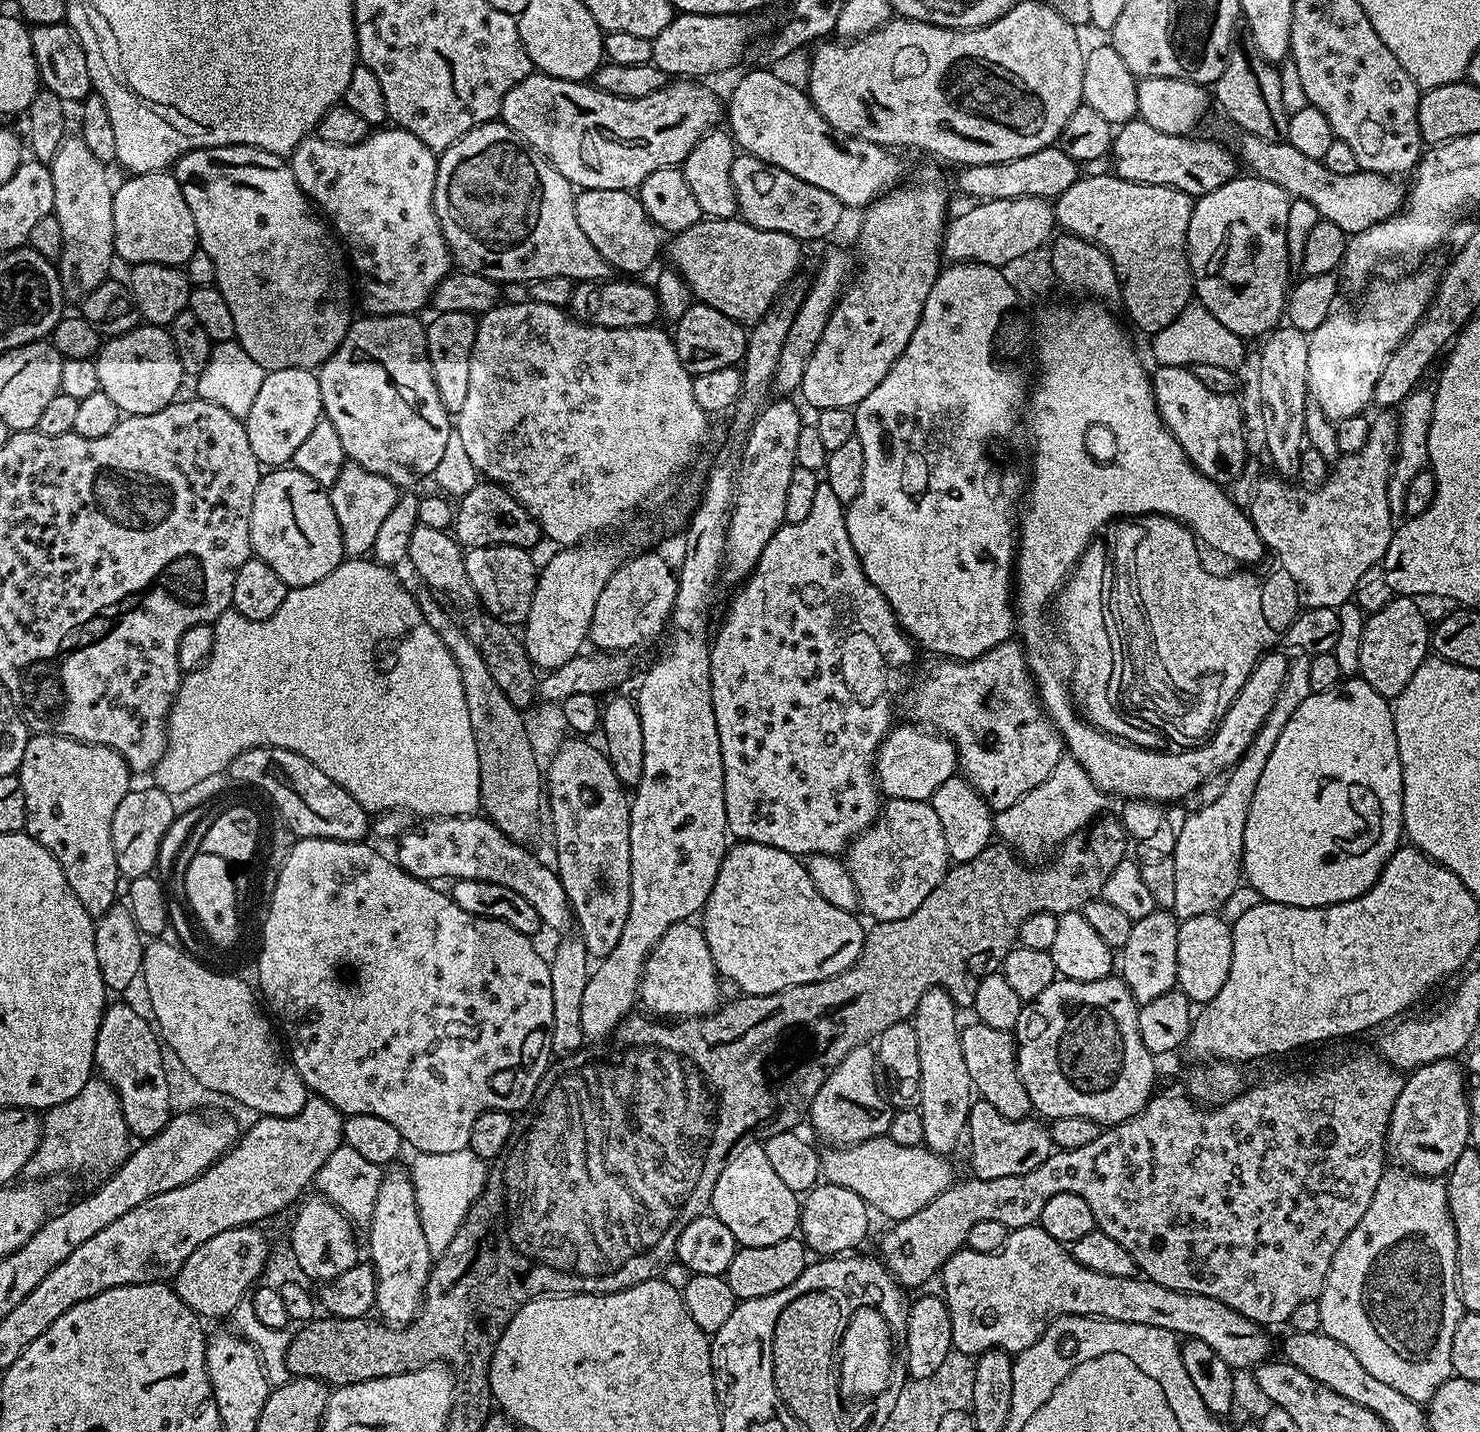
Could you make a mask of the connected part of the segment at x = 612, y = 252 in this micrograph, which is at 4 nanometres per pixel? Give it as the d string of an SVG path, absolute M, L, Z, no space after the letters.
M585 188L576 192L576 213L578 214L578 226L582 226L582 234L594 242L594 246L602 254L602 258L608 264L609 269L618 271L620 274L640 274L644 272L656 260L656 255L661 255L660 236L655 224L648 215L644 213L644 208L640 205L639 195L628 190L594 190Z

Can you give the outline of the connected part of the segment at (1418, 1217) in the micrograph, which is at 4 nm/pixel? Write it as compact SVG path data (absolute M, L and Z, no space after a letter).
M1389 1167L1382 1174L1378 1182L1378 1190L1374 1190L1374 1198L1370 1198L1370 1207L1366 1214L1362 1214L1362 1222L1346 1234L1346 1242L1338 1246L1338 1254L1334 1254L1334 1262L1330 1262L1330 1270L1324 1279L1324 1289L1318 1297L1322 1310L1321 1329L1327 1336L1342 1342L1374 1378L1386 1382L1386 1386L1394 1386L1394 1390L1402 1390L1406 1398L1417 1402L1427 1402L1445 1382L1452 1379L1454 1373L1450 1362L1450 1345L1454 1343L1454 1330L1458 1327L1460 1317L1464 1315L1464 1305L1460 1303L1460 1289L1456 1282L1456 1235L1454 1224L1448 1209L1448 1185L1443 1179L1434 1176L1420 1176L1417 1172L1410 1172L1403 1167Z

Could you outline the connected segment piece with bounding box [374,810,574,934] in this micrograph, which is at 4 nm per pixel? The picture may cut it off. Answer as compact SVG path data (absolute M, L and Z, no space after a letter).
M393 810L379 813L374 820L374 832L377 832L384 840L396 840L395 859L400 867L419 880L429 882L441 882L449 876L449 881L481 880L482 882L494 882L498 886L506 886L506 890L514 890L514 894L522 894L534 910L538 910L540 923L545 929L553 928L554 931L564 934L569 931L574 917L572 907L568 902L568 895L560 881L560 875L555 867L543 864L536 856L527 852L523 843L511 840L502 829L483 815L475 816L429 816L427 818L413 819L409 813L403 810Z

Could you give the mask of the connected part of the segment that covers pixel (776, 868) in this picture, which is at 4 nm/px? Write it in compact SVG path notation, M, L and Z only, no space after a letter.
M749 840L733 843L727 854L724 855L724 861L718 870L718 878L714 878L714 890L702 909L703 916L704 937L710 946L710 954L714 958L717 973L724 980L737 984L745 996L769 996L775 992L784 992L790 986L813 984L819 980L834 978L846 971L858 959L864 949L865 925L860 925L855 920L857 917L853 913L838 910L838 906L830 906L830 902L826 902L826 898L822 898L822 894L818 894L818 890L814 890L814 882L810 882L807 867L797 857L792 856L786 850L778 850L774 846L762 846L758 842L750 842Z

